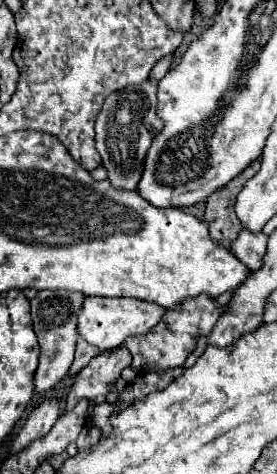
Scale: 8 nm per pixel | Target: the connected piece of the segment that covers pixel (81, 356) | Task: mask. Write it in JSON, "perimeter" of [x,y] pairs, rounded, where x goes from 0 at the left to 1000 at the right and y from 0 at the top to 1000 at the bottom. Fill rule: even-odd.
{"perimeter":[[[285,715],[285,719],[278,719],[278,736],[271,736],[271,762],[264,762],[256,778],[249,778],[249,791],[271,795],[350,745],[357,745],[350,732],[321,728],[307,715]]]}

